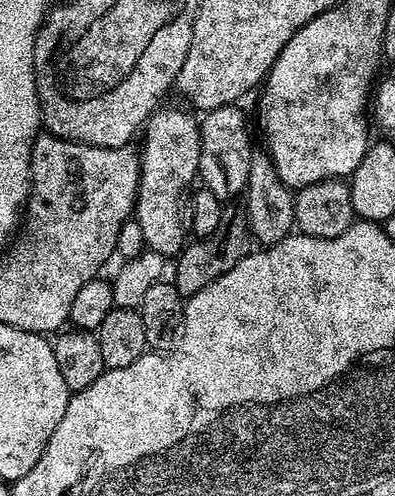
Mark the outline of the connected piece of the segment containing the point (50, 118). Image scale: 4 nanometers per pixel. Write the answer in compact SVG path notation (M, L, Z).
M186 18L164 27L151 40L135 74L112 95L103 95L102 99L94 99L89 103L63 103L63 99L59 99L59 91L51 91L51 87L47 87L47 67L41 67L37 53L34 57L35 84L38 87L40 118L44 128L50 134L76 143L105 148L127 147L136 131L138 134L149 116L158 109L161 97L169 89L172 90L181 65L188 56L193 23L194 19Z

